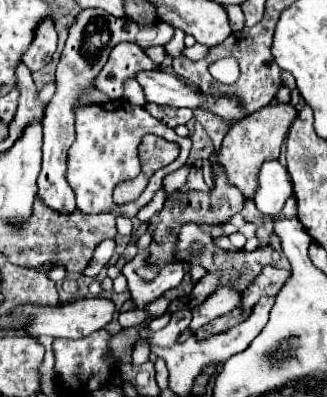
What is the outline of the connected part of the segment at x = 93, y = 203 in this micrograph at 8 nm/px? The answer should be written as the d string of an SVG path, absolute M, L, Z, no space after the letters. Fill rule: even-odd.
M118 99L118 101L108 101L102 105L82 105L76 109L76 139L72 143L72 147L68 149L68 169L66 169L66 181L70 183L70 187L74 189L76 195L76 205L82 213L94 215L94 213L116 213L122 217L132 219L144 205L148 205L154 197L154 193L162 187L162 179L180 169L190 153L190 139L178 137L174 133L174 129L162 125L158 119L154 119L144 107L136 107L126 99ZM144 135L156 135L162 137L166 141L174 141L180 145L180 155L174 163L170 163L166 167L166 173L154 173L150 177L150 183L146 187L146 191L134 201L134 203L126 203L126 205L116 205L112 201L112 191L118 183L134 179L141 171L141 163L138 155L138 147Z

